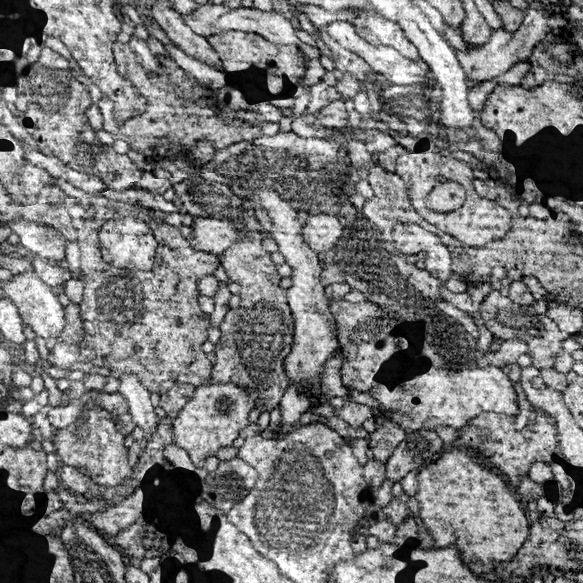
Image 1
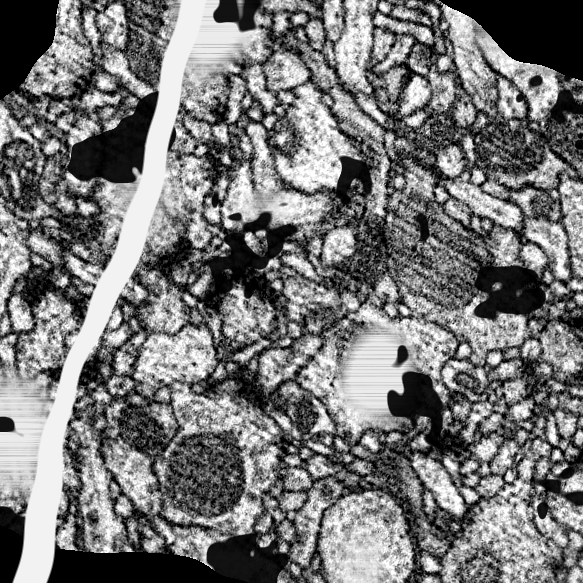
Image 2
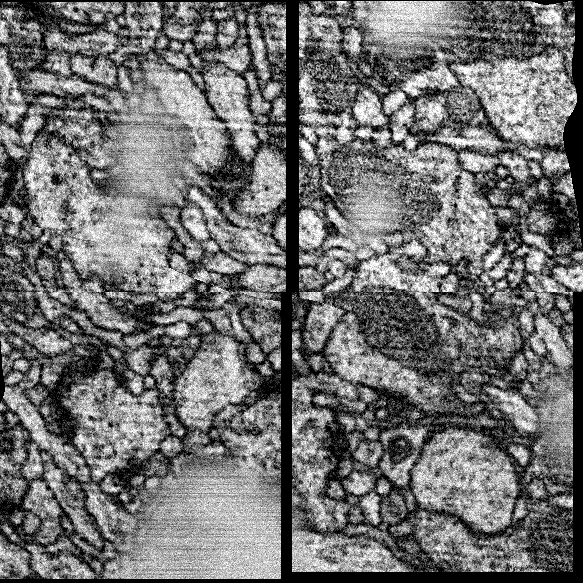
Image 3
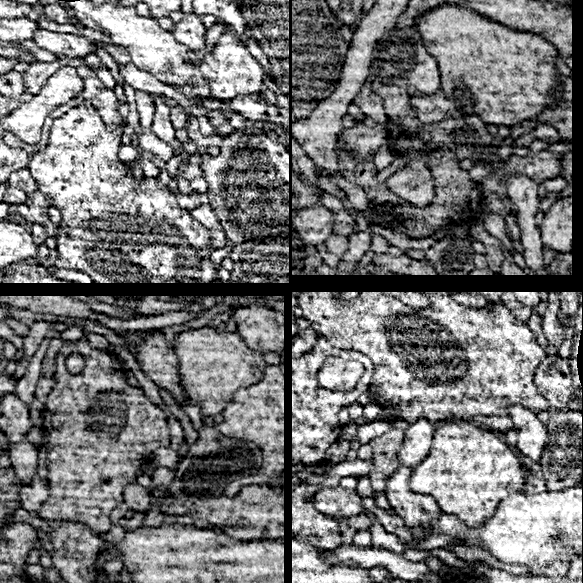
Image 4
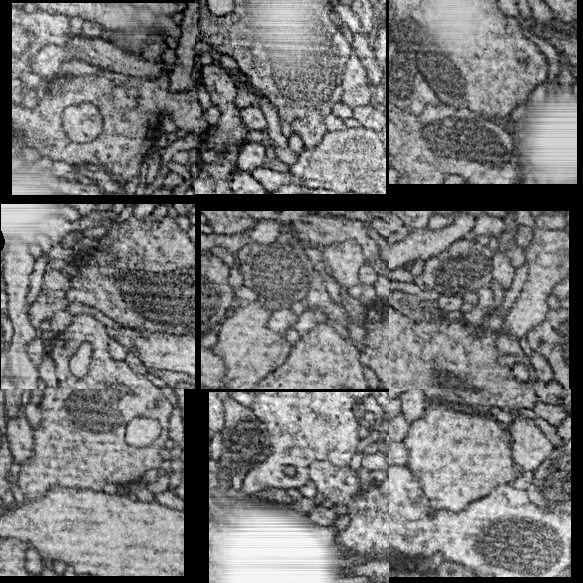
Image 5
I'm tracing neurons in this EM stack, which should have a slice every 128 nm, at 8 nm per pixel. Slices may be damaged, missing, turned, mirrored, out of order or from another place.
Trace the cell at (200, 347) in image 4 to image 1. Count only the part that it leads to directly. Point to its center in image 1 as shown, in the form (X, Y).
(217, 415)

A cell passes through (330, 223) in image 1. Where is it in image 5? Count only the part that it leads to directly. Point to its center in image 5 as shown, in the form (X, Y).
(344, 258)

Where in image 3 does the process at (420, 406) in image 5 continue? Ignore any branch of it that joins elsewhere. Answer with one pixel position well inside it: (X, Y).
(402, 446)

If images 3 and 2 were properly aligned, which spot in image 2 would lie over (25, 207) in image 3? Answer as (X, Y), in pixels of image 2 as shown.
(86, 107)

